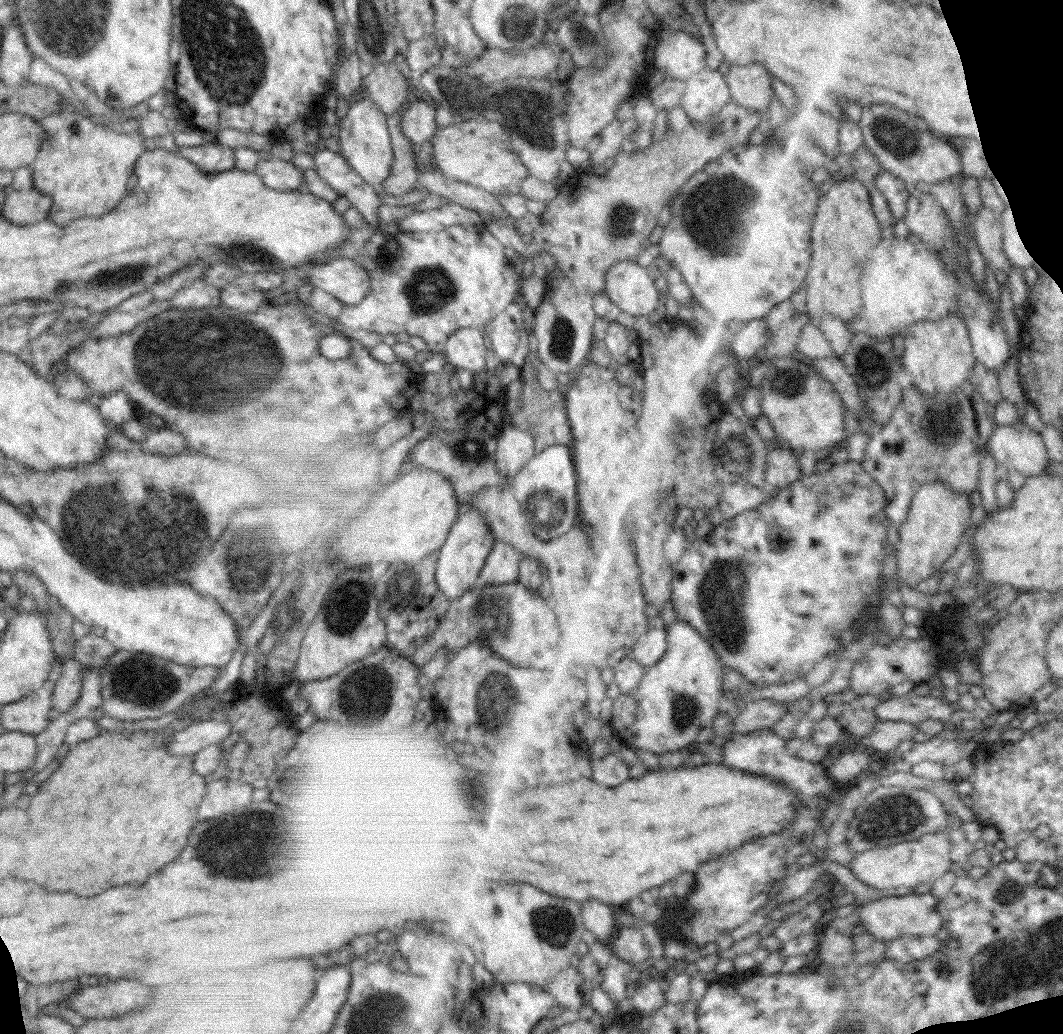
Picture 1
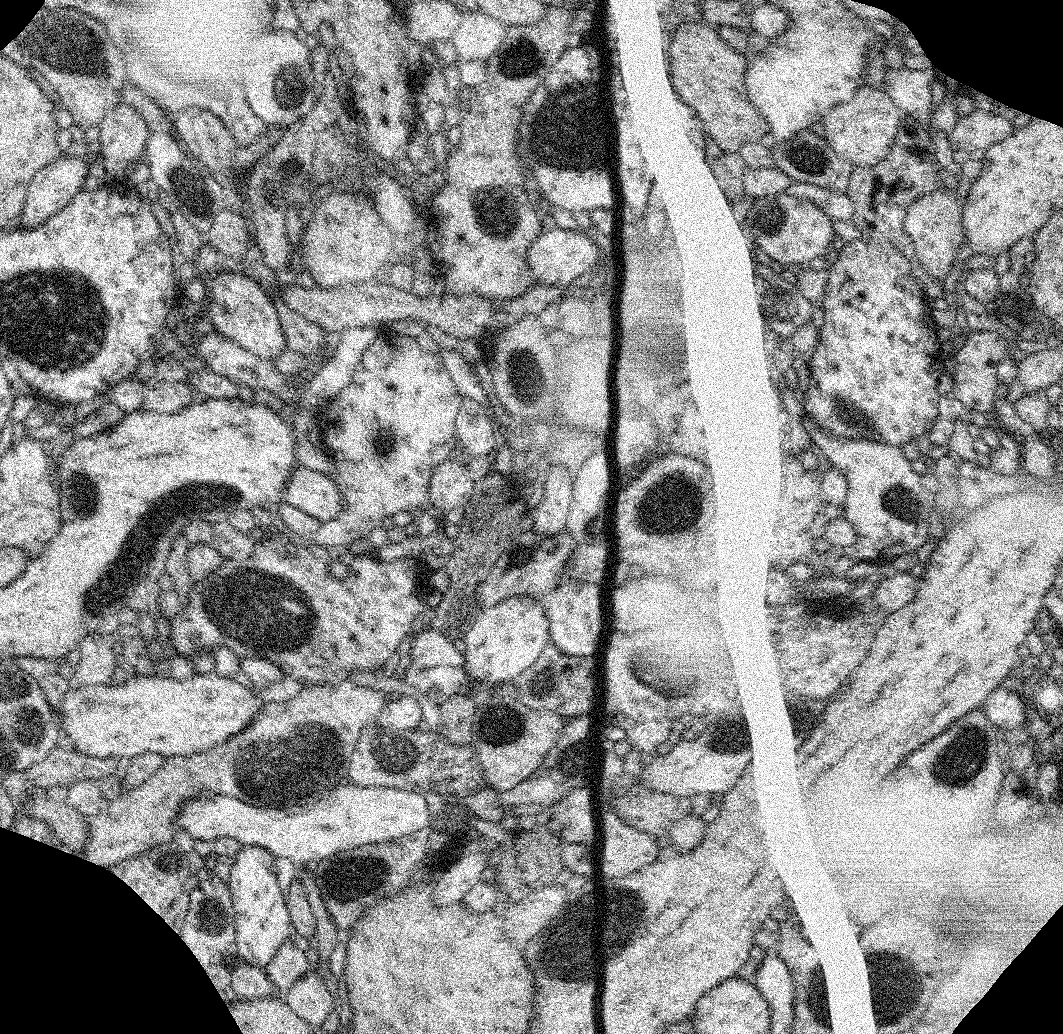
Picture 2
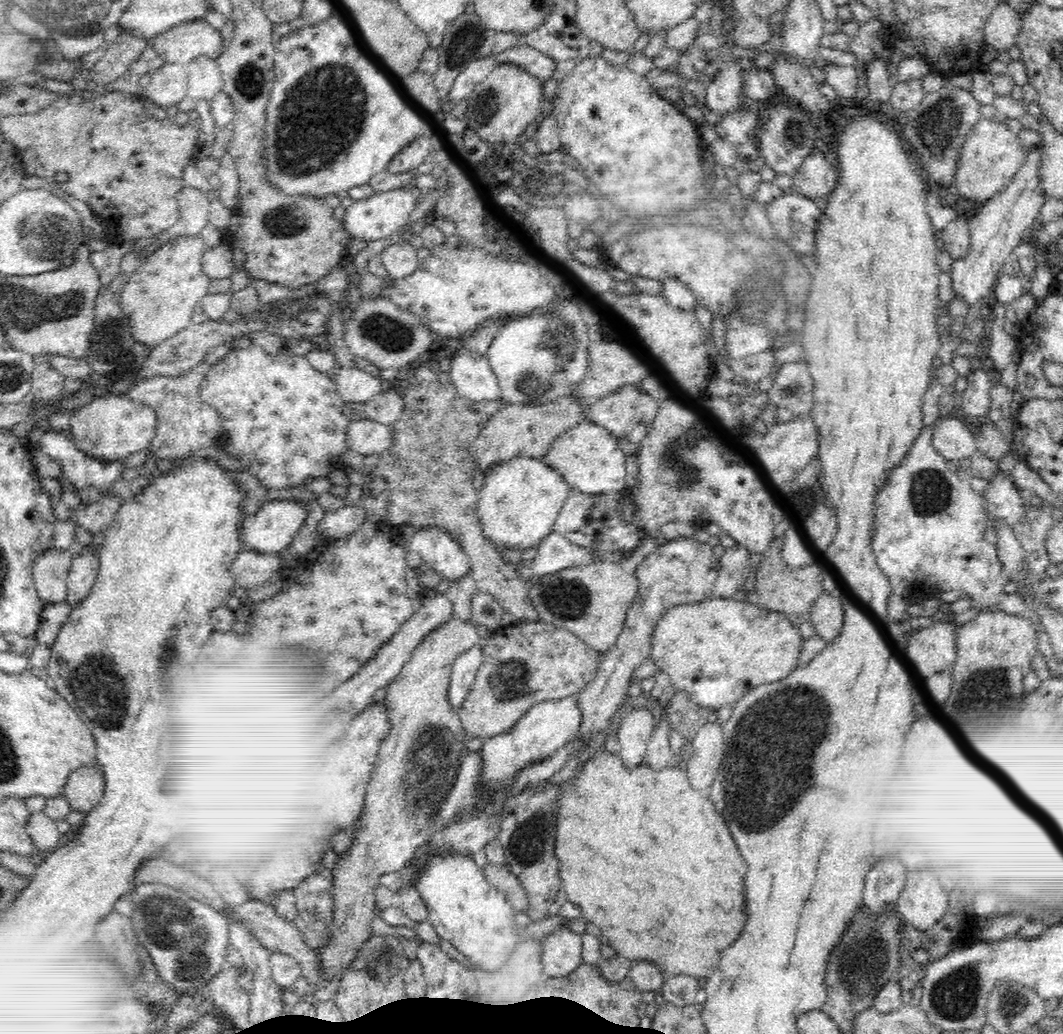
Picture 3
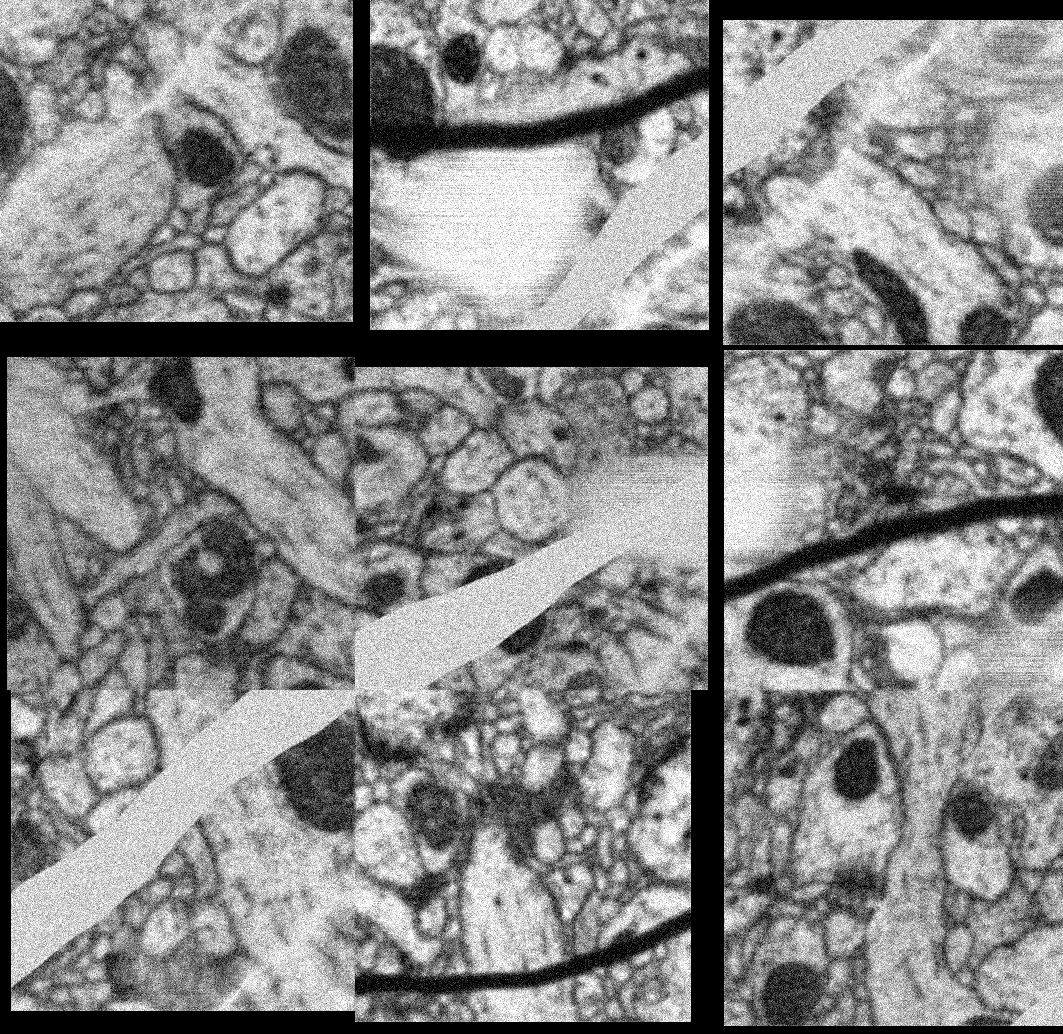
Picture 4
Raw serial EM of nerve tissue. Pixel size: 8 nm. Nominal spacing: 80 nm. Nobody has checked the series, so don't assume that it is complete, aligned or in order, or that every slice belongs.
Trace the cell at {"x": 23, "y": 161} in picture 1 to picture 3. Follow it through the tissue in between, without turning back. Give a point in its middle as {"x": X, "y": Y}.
{"x": 3, "y": 830}

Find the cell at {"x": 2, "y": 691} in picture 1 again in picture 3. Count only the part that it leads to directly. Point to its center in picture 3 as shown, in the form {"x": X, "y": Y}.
{"x": 462, "y": 905}

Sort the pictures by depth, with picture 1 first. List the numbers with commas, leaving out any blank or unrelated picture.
1, 2, 4, 3

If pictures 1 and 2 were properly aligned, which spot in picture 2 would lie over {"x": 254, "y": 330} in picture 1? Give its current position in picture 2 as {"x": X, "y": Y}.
{"x": 273, "y": 574}

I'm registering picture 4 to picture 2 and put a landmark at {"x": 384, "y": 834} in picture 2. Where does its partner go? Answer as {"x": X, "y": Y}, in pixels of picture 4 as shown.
{"x": 196, "y": 96}

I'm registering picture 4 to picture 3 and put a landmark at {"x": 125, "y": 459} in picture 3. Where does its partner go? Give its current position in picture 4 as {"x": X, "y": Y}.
{"x": 896, "y": 133}

